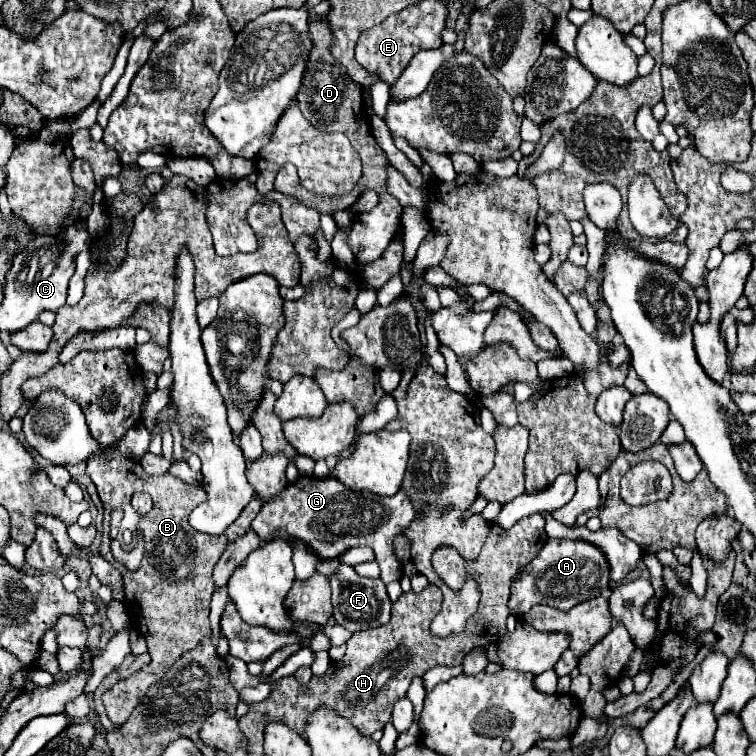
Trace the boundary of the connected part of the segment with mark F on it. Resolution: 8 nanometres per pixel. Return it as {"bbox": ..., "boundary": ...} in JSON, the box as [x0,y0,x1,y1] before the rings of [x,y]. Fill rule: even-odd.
{"bbox":[330,564,390,632],"boundary":[[[342,564],[334,576],[330,576],[332,584],[332,606],[336,622],[350,632],[358,632],[364,628],[374,628],[386,624],[390,620],[390,598],[382,580],[372,580],[356,574],[356,570],[348,564]]]}

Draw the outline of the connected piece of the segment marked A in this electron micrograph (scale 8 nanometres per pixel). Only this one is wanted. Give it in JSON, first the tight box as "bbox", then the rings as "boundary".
{"bbox":[510,538,610,616],"boundary":[[[548,538],[540,554],[524,570],[526,574],[512,584],[510,612],[514,616],[526,614],[536,604],[568,610],[580,602],[592,600],[610,588],[610,564],[604,552],[586,540]]]}

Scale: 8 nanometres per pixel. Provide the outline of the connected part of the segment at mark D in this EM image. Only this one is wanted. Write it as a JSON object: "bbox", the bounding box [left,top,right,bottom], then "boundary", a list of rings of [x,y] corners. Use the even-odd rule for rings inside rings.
{"bbox":[298,20,388,214],"boundary":[[[326,20],[320,22],[310,22],[310,32],[312,32],[312,40],[314,40],[314,50],[312,56],[308,58],[308,76],[304,76],[304,88],[300,90],[300,100],[298,106],[304,114],[306,120],[322,120],[324,124],[330,124],[330,132],[342,132],[348,136],[348,140],[352,142],[354,150],[360,154],[362,158],[362,166],[364,166],[364,174],[360,178],[360,182],[356,184],[356,188],[342,196],[342,198],[326,198],[326,196],[314,196],[310,192],[302,190],[302,202],[306,206],[312,206],[316,210],[320,210],[322,214],[336,214],[340,210],[348,210],[356,204],[356,200],[360,198],[360,194],[368,188],[376,190],[378,194],[386,192],[386,180],[388,180],[388,158],[386,152],[380,148],[378,140],[372,134],[372,128],[368,124],[368,118],[362,112],[354,110],[354,102],[358,98],[362,98],[362,86],[356,84],[346,72],[344,66],[332,56],[330,46],[332,46],[332,32]]]}

